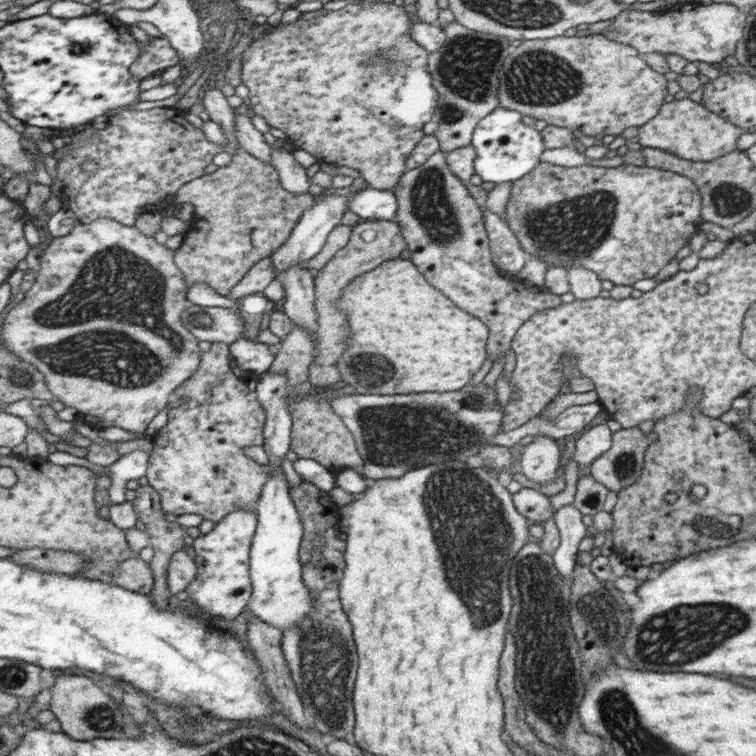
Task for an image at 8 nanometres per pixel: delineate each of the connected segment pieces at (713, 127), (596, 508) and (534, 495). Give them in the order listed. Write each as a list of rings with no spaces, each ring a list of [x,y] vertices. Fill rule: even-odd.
[[[689,98],[664,104],[651,121],[638,127],[638,142],[642,147],[670,152],[678,158],[694,162],[710,162],[737,150],[736,142],[747,130],[728,122],[714,111]]]
[[[591,475],[586,477],[580,476],[573,505],[584,516],[594,516],[594,514],[602,511],[608,491],[604,484],[596,482]]]
[[[522,487],[513,494],[516,510],[530,522],[545,522],[555,514],[548,496],[532,488]]]

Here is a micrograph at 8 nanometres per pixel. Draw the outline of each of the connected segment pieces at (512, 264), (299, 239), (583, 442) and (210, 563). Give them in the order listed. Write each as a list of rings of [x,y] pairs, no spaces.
[[[481,203],[485,229],[490,238],[490,254],[498,269],[506,270],[516,277],[530,255],[522,248],[518,238],[504,218]]]
[[[355,189],[354,192],[350,194],[329,194],[328,192],[324,195],[318,196],[315,199],[314,205],[308,207],[302,217],[298,219],[298,223],[293,226],[292,233],[290,233],[290,238],[286,242],[275,250],[271,254],[272,265],[274,265],[274,278],[278,277],[280,271],[292,267],[292,265],[300,265],[308,262],[310,258],[316,256],[322,246],[326,242],[326,238],[338,224],[341,224],[343,214],[348,211],[348,202],[352,200],[352,196],[358,192],[358,189]]]
[[[605,424],[589,426],[576,438],[576,451],[573,460],[579,466],[590,465],[612,446],[612,432]]]
[[[240,508],[224,516],[207,534],[195,538],[192,546],[194,547],[194,552],[196,552],[194,563],[197,565],[197,572],[194,580],[188,584],[186,591],[188,592],[188,597],[198,606],[199,614],[207,620],[213,616],[232,620],[248,606],[252,594],[249,575],[249,554],[256,527],[257,511]]]

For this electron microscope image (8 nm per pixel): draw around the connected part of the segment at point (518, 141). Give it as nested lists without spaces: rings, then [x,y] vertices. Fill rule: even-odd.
[[[504,107],[488,113],[474,129],[471,145],[475,148],[475,173],[486,182],[514,182],[528,174],[544,152],[540,131],[522,122],[522,113]]]

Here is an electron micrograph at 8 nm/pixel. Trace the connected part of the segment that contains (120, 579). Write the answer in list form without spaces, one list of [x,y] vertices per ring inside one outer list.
[[[139,556],[122,562],[115,570],[114,584],[142,594],[150,594],[154,586],[150,564]]]

